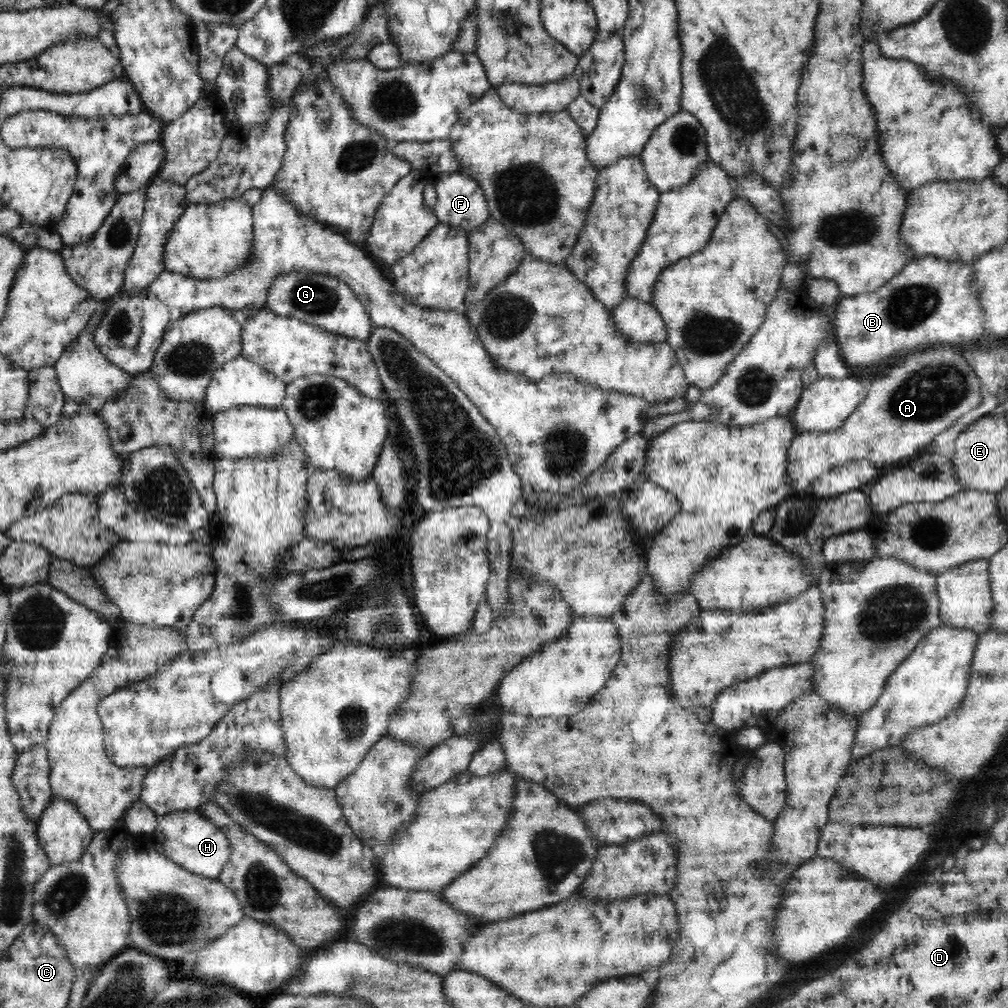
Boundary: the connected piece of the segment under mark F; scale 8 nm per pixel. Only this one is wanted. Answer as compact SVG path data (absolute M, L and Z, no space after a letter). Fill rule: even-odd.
M442 172L432 176L431 183L437 192L433 209L440 223L462 227L469 233L491 218L484 191L471 176Z

